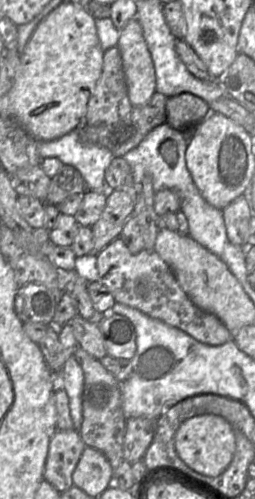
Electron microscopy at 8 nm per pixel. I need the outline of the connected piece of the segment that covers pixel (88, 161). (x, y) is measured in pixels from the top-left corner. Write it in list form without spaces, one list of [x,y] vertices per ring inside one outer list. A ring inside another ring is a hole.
[[[80,127],[56,140],[37,141],[37,149],[41,159],[58,158],[62,164],[77,169],[87,190],[108,191],[105,171],[114,155],[105,147],[83,141]]]

